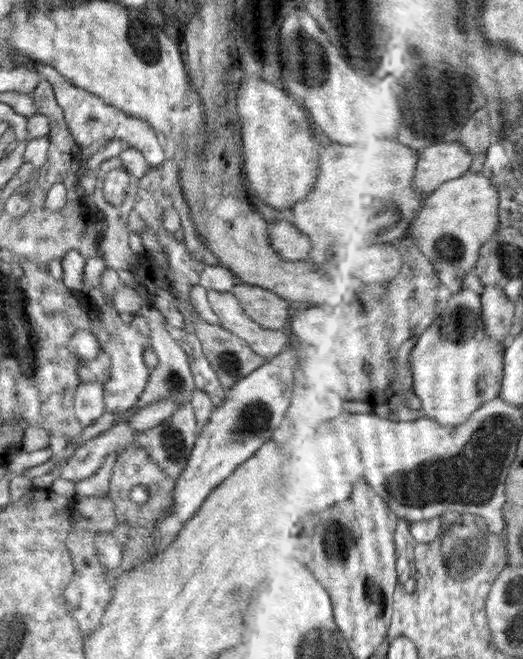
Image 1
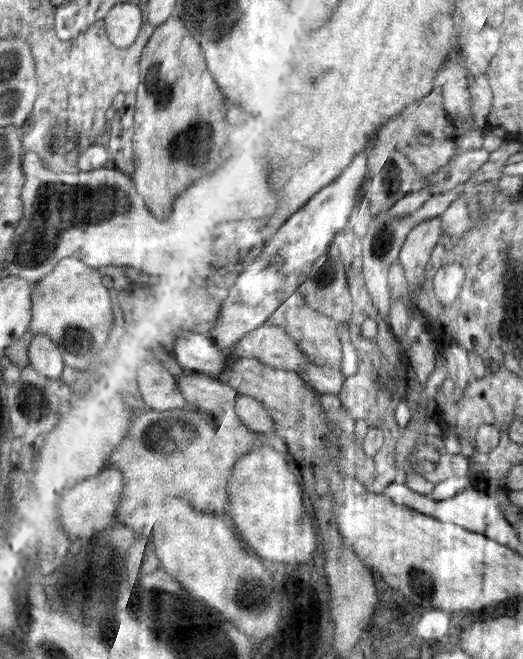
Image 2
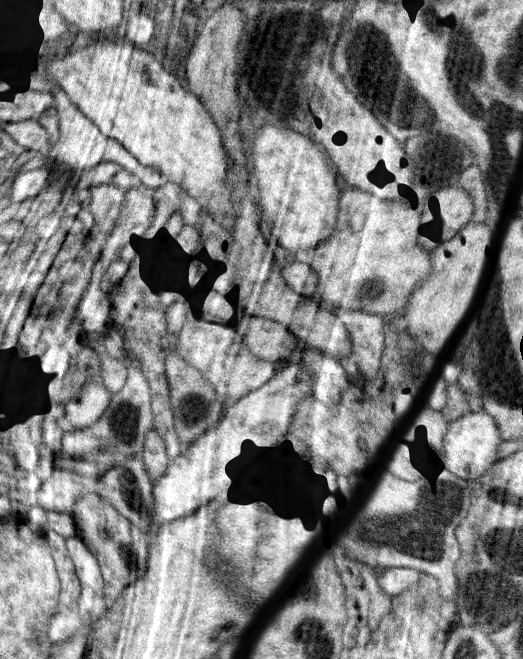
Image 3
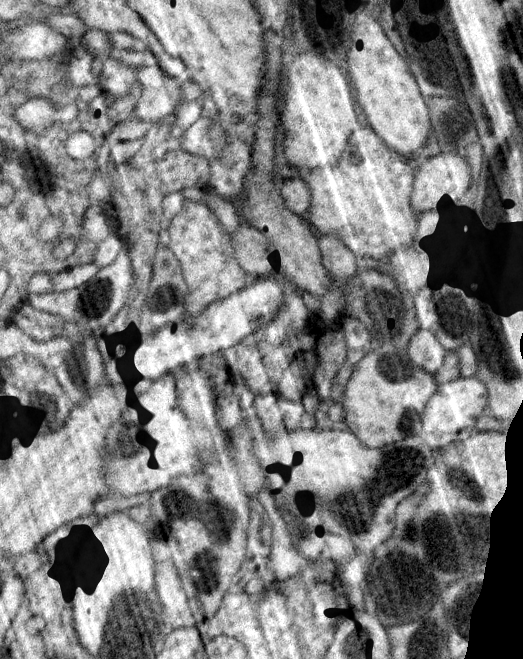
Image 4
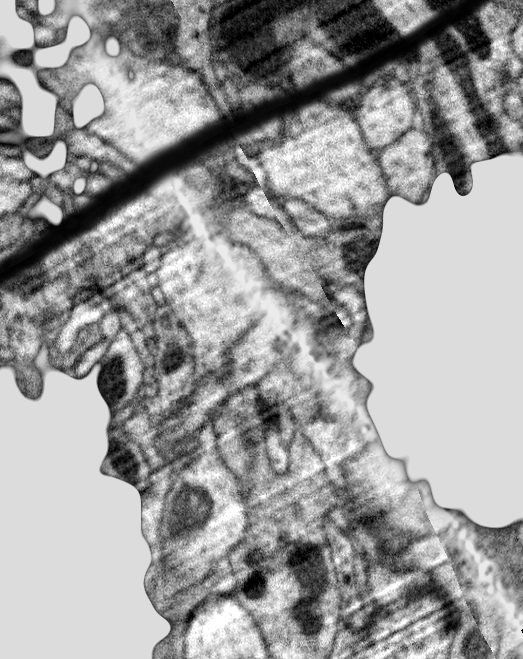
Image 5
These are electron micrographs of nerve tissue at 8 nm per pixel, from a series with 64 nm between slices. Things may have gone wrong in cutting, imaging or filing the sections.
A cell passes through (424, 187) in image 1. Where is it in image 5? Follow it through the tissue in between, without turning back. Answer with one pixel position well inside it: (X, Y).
(384, 114)

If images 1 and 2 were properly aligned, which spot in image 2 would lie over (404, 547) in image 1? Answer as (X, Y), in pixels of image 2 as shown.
(124, 140)

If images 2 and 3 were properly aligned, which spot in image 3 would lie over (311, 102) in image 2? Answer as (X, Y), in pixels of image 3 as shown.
(199, 605)

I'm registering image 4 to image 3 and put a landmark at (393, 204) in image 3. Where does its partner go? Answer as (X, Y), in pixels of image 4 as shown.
(393, 153)

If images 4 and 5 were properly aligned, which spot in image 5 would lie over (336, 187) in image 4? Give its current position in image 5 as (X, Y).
(282, 152)

